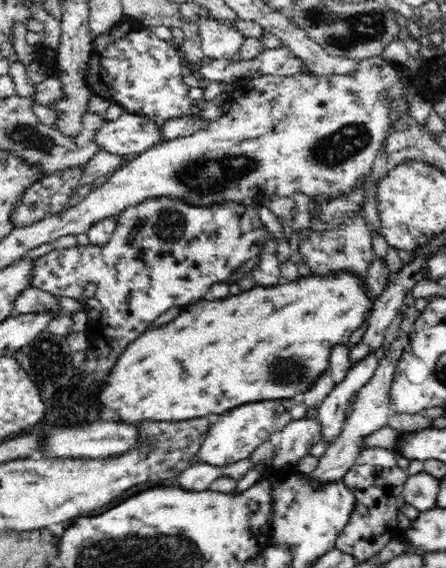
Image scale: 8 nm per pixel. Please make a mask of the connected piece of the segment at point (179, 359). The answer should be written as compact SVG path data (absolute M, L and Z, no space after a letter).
M341 272L333 275L298 276L295 280L282 280L275 286L255 285L249 290L241 290L236 295L228 295L224 298L214 300L199 300L191 303L181 310L177 317L161 326L145 331L138 336L131 344L125 348L121 356L114 364L110 375L104 381L104 388L99 394L100 404L105 409L115 410L119 413L120 422L141 422L141 420L151 420L153 422L169 422L171 420L189 420L195 417L207 417L209 414L223 415L247 403L254 403L264 400L293 399L295 394L305 394L318 378L329 369L329 357L335 345L345 345L349 342L349 337L363 323L366 322L368 314L373 306L374 298L367 294L365 279L353 273Z

